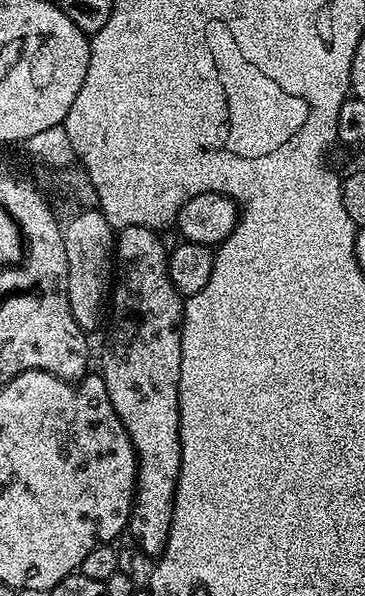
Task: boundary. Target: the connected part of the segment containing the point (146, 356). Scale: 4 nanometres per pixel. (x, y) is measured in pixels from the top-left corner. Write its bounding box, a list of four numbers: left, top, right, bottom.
[99,222,184,558]

